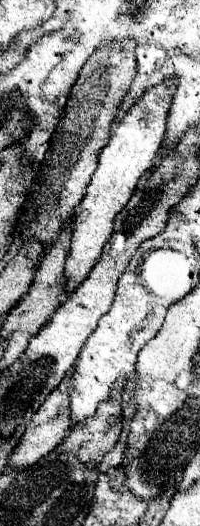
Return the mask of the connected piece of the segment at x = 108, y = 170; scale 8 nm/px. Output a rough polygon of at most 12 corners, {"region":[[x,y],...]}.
{"region":[[174,80],[116,122],[74,210],[64,272],[86,280],[154,166]]}

